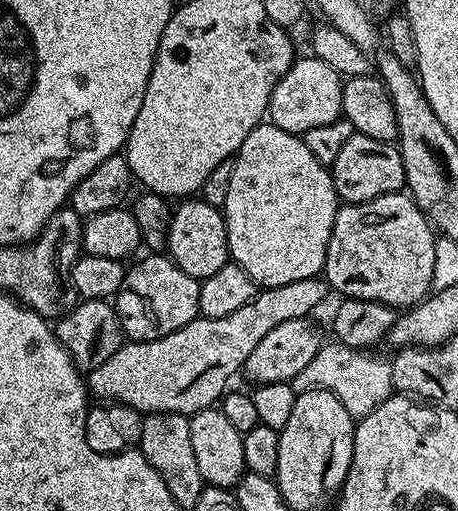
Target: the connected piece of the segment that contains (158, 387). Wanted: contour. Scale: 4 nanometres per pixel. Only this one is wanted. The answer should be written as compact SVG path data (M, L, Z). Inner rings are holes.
M314 276L301 278L301 282L288 282L286 286L273 286L256 291L250 304L241 306L241 310L233 310L233 314L225 314L225 318L208 320L196 318L181 330L173 330L173 334L165 334L156 340L133 340L125 342L113 354L97 366L86 377L85 383L92 397L100 396L100 401L124 404L133 410L144 414L152 412L176 412L185 417L192 417L195 413L206 408L218 405L221 397L228 391L231 379L240 375L243 363L257 350L257 342L269 334L281 322L290 320L305 320L312 314L311 311L326 298L329 285L326 279Z

